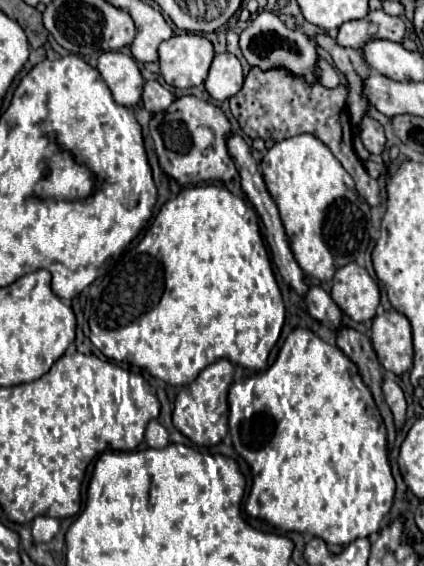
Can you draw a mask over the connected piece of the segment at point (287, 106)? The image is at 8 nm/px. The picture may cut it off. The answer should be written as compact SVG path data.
M252 67L244 79L242 89L234 97L230 97L230 111L240 123L240 129L252 139L262 137L264 141L282 141L300 133L310 133L318 137L350 173L356 183L356 191L368 201L370 207L378 209L382 205L382 189L378 181L368 175L364 163L354 153L346 95L348 89L344 85L328 89L320 81L308 83L304 77L294 75L282 67L272 67L266 71Z

